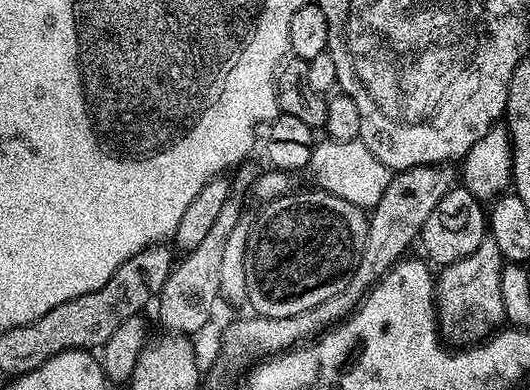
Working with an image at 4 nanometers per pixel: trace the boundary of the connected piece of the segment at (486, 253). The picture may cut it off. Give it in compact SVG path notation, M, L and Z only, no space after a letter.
M484 239L481 247L473 251L473 255L465 255L465 259L457 259L457 263L442 266L435 282L435 307L437 310L437 328L444 338L447 337L459 347L470 347L486 338L492 331L498 330L505 321L505 302L501 297L501 271L504 267L501 251L497 251L497 243Z

